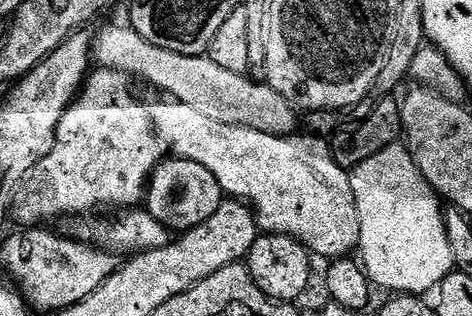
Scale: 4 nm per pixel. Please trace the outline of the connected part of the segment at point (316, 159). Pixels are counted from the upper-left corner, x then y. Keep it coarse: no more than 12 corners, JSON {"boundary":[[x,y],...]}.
{"boundary":[[152,106],[173,157],[207,167],[262,234],[314,258],[361,243],[350,170],[321,135],[276,137]]}

